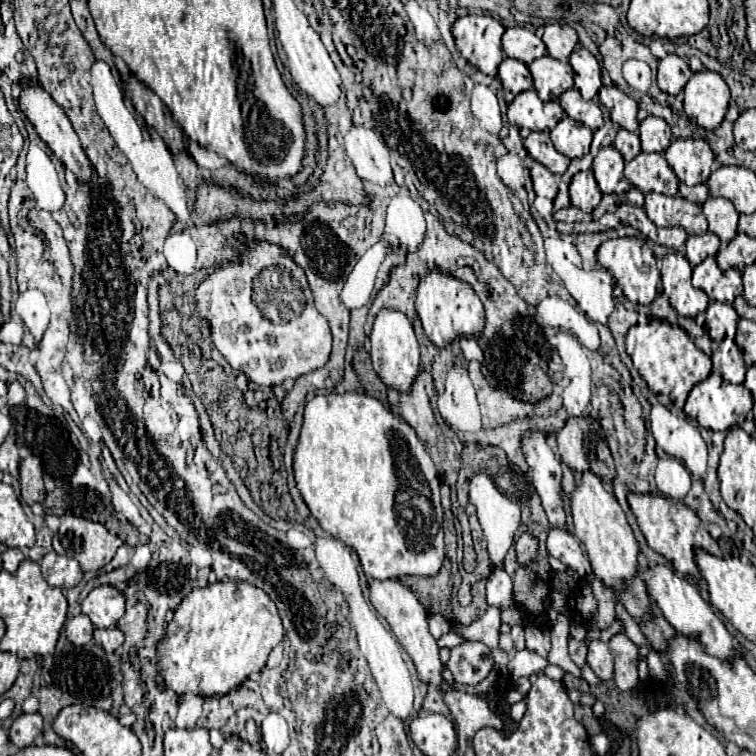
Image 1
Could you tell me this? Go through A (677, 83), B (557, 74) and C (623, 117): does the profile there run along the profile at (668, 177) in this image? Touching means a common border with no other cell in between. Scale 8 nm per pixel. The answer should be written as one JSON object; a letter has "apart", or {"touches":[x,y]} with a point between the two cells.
{"A":"apart","B":"apart","C":"apart"}

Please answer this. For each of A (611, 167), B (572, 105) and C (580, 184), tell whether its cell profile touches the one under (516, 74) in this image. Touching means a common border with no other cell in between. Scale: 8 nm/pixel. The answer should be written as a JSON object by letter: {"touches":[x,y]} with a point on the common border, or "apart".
{"A":"apart","B":"apart","C":"apart"}

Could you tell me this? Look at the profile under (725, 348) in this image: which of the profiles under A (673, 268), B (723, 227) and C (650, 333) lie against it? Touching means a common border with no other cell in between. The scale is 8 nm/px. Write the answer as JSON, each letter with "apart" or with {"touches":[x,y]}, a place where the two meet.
{"A":"apart","B":"apart","C":{"touches":[711,363]}}

